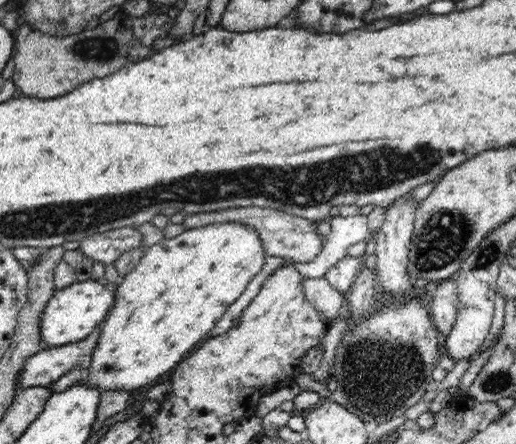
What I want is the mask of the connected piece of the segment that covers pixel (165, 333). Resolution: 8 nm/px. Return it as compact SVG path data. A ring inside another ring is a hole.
M221 222L221 224L207 224L207 226L191 228L191 230L185 229L175 238L164 238L161 242L144 248L144 253L137 266L129 274L122 277L121 284L116 286L114 292L115 304L113 304L111 312L106 314L104 322L101 324L97 344L91 353L89 366L84 371L83 383L89 388L98 388L101 394L107 392L107 390L124 390L130 393L132 390L141 388L141 386L153 384L157 378L161 378L163 375L168 376L171 370L186 357L187 352L191 352L199 344L199 340L209 336L210 330L223 316L225 310L237 300L238 296L243 294L249 281L261 270L266 256L267 254L262 247L262 240L260 240L256 230L238 222Z

